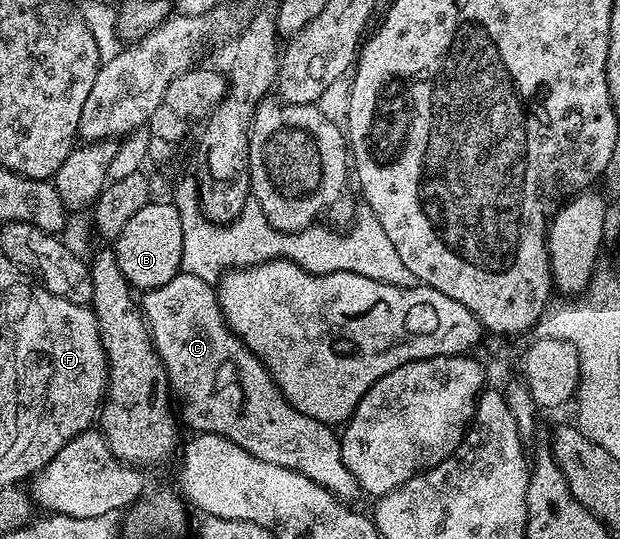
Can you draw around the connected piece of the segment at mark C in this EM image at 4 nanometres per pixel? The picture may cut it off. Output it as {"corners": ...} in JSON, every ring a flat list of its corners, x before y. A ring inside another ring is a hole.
{"corners":[[180,271,173,279,169,279,169,283,165,283,156,289,146,290,141,297,141,308,144,317,147,319,147,327,151,330,151,342,154,343,157,355,167,372,167,384,173,394,174,400,177,402,178,416,186,428,188,425,189,428,195,429,191,431,194,431,196,434,216,433,233,443,237,443,237,447,245,447,245,451,249,451,249,455,253,455,265,463,277,463,277,467,295,469,301,475,313,479,313,483,317,483,321,487,328,489,329,492,344,503,354,502,354,497,357,495,360,496,361,490,357,479,353,479,349,467,345,467,345,463,343,462,341,447,339,446,340,438,337,436,336,430,317,419,309,419,309,415,301,415,301,411,297,411,283,398,283,393,277,387,275,380,272,379,271,373,259,362,259,356,253,351,249,351,247,344,240,337,237,337,233,330,227,326,227,321,223,318,223,312,219,306,219,294,212,282,205,279,197,279,197,275,189,275]]}

